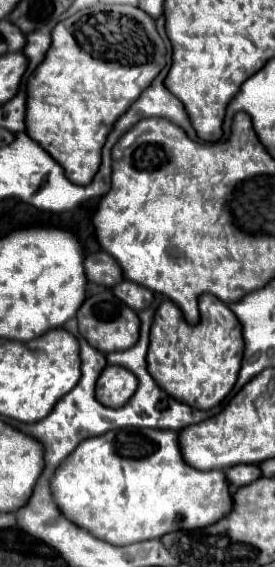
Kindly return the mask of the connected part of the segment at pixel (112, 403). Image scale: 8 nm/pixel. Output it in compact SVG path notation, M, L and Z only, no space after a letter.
M105 366L95 386L95 398L109 408L119 408L133 396L135 388L137 378L131 372L121 366Z

